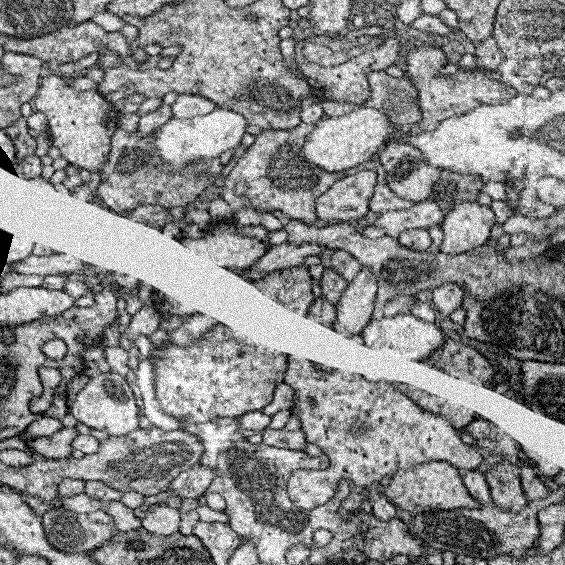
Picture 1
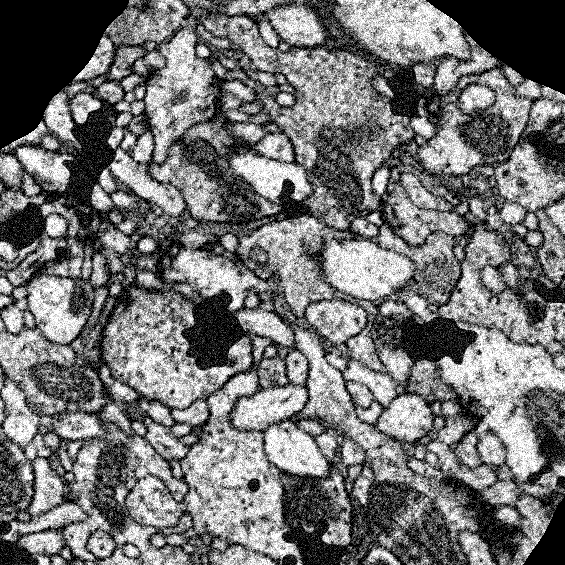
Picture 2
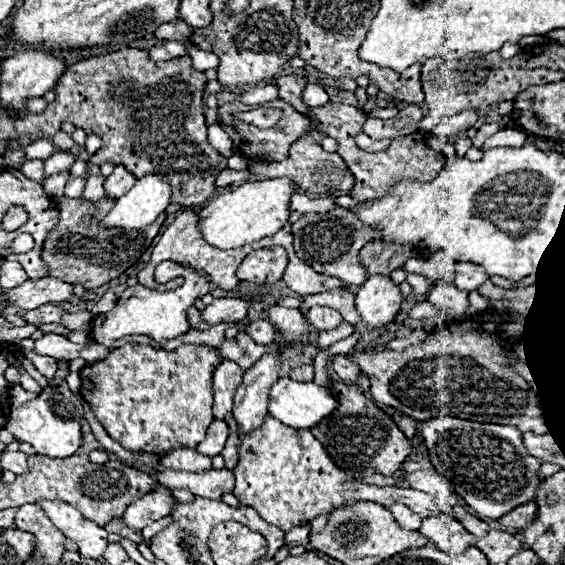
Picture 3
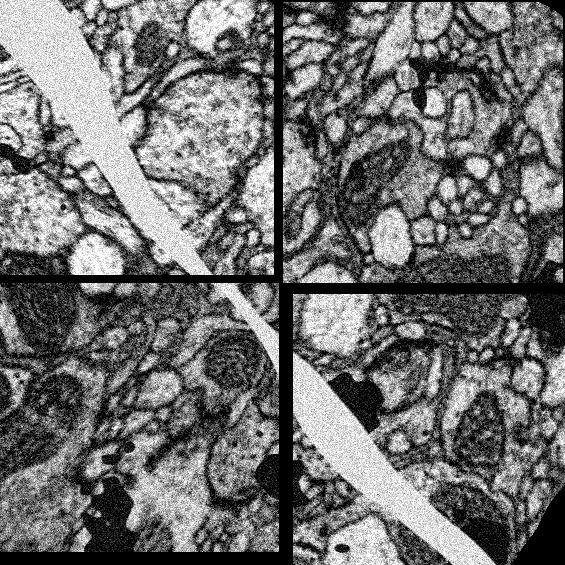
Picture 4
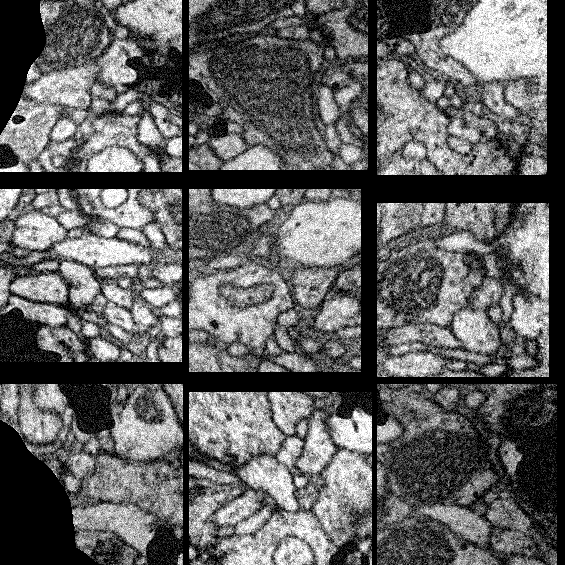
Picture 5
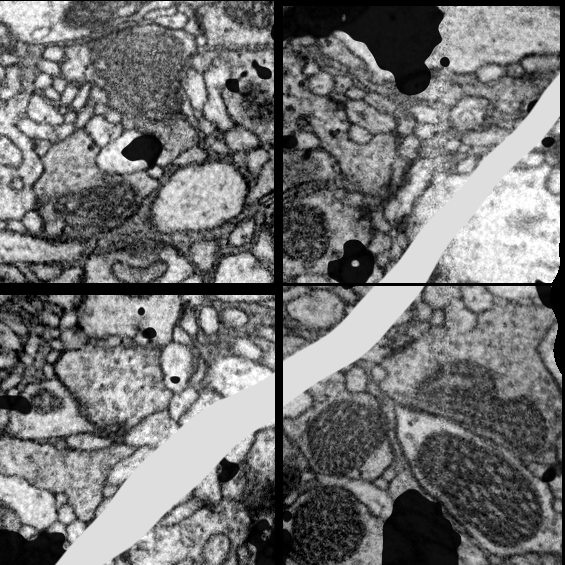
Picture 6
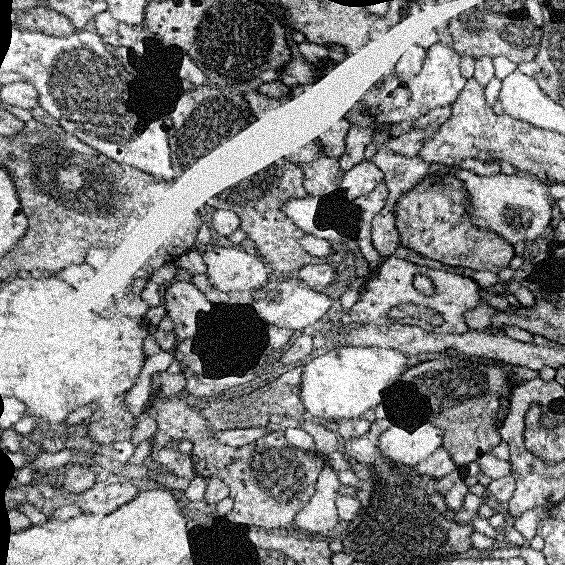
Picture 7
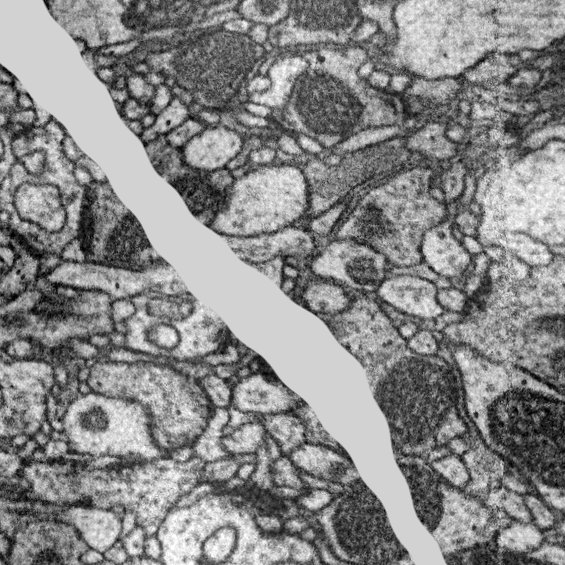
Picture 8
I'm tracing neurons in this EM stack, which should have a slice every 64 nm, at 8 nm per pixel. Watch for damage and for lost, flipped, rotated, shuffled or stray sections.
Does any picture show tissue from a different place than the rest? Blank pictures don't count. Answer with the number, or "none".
none

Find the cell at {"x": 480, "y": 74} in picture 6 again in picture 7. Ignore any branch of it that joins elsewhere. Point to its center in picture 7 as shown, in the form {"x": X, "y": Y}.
{"x": 62, "y": 512}

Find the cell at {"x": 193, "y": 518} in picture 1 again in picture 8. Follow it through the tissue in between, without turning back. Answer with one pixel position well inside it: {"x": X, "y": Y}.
{"x": 118, "y": 555}

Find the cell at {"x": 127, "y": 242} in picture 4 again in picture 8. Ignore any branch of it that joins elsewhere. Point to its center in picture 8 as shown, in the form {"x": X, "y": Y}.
{"x": 246, "y": 440}

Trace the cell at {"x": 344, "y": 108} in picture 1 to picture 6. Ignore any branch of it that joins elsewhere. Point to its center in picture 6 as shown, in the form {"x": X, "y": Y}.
{"x": 293, "y": 168}

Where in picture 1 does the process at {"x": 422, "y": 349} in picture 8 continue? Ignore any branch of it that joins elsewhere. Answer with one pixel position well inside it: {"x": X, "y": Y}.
{"x": 447, "y": 298}

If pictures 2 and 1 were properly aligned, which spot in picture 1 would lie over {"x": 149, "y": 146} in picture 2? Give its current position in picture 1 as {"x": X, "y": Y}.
{"x": 93, "y": 185}

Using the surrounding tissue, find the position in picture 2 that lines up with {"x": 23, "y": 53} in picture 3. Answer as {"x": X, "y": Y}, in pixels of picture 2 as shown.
{"x": 291, "y": 3}

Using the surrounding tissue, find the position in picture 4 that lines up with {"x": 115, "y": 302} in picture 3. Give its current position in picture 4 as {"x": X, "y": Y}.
{"x": 316, "y": 160}

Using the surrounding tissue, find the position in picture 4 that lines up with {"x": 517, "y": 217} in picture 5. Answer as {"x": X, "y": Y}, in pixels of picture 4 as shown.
{"x": 209, "y": 482}

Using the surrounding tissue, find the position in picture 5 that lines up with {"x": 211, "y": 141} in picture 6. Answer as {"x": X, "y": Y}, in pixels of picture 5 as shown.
{"x": 339, "y": 161}

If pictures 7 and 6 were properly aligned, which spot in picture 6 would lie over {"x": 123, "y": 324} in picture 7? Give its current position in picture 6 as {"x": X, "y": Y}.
{"x": 447, "y": 275}

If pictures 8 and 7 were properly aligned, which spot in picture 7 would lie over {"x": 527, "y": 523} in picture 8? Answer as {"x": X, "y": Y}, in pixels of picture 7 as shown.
{"x": 116, "y": 15}

